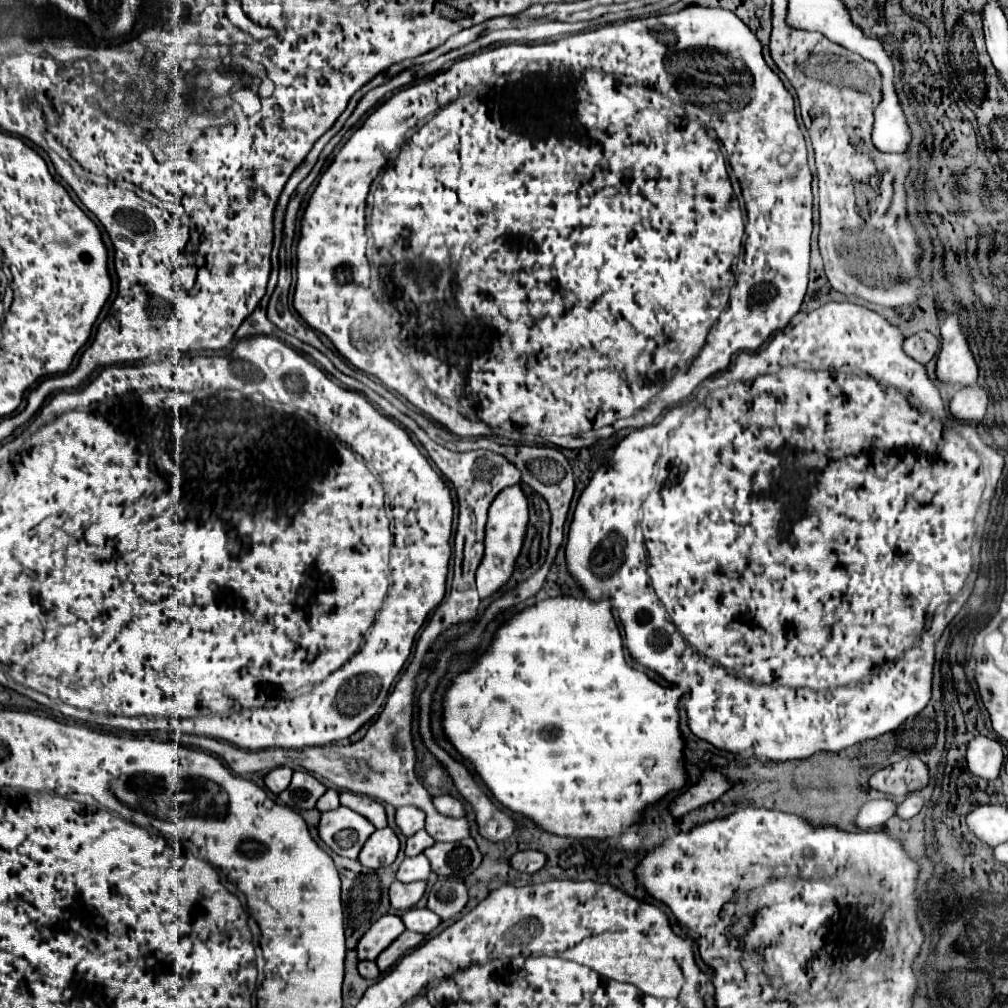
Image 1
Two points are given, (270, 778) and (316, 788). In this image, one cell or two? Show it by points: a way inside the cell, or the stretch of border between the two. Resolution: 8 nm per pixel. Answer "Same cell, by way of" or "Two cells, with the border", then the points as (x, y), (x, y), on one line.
Two cells, with the border (279, 794), (281, 794), (285, 789), (287, 789), (289, 783), (291, 783), (292, 781), (292, 776), (295, 770)

